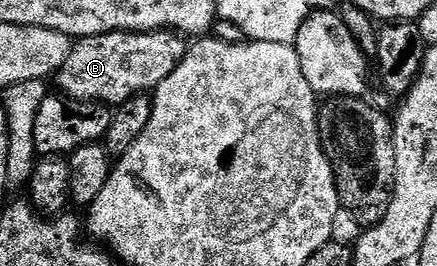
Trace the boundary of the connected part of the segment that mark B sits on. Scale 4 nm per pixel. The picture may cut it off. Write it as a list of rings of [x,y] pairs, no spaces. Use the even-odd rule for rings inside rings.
[[[171,32],[124,33],[122,36],[104,36],[80,41],[59,68],[58,93],[64,99],[72,98],[75,102],[100,102],[108,108],[120,106],[131,98],[140,97],[144,92],[154,92],[161,84],[161,80],[165,80],[165,76],[169,76],[169,72],[177,68],[177,64],[188,49],[188,43]]]

